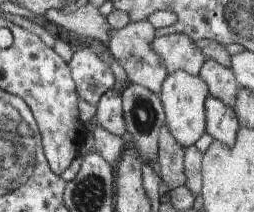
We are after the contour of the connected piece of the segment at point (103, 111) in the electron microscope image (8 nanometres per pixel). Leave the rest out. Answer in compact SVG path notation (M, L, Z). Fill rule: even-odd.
M111 88L97 102L95 119L109 133L121 137L127 131L122 107L122 94Z

